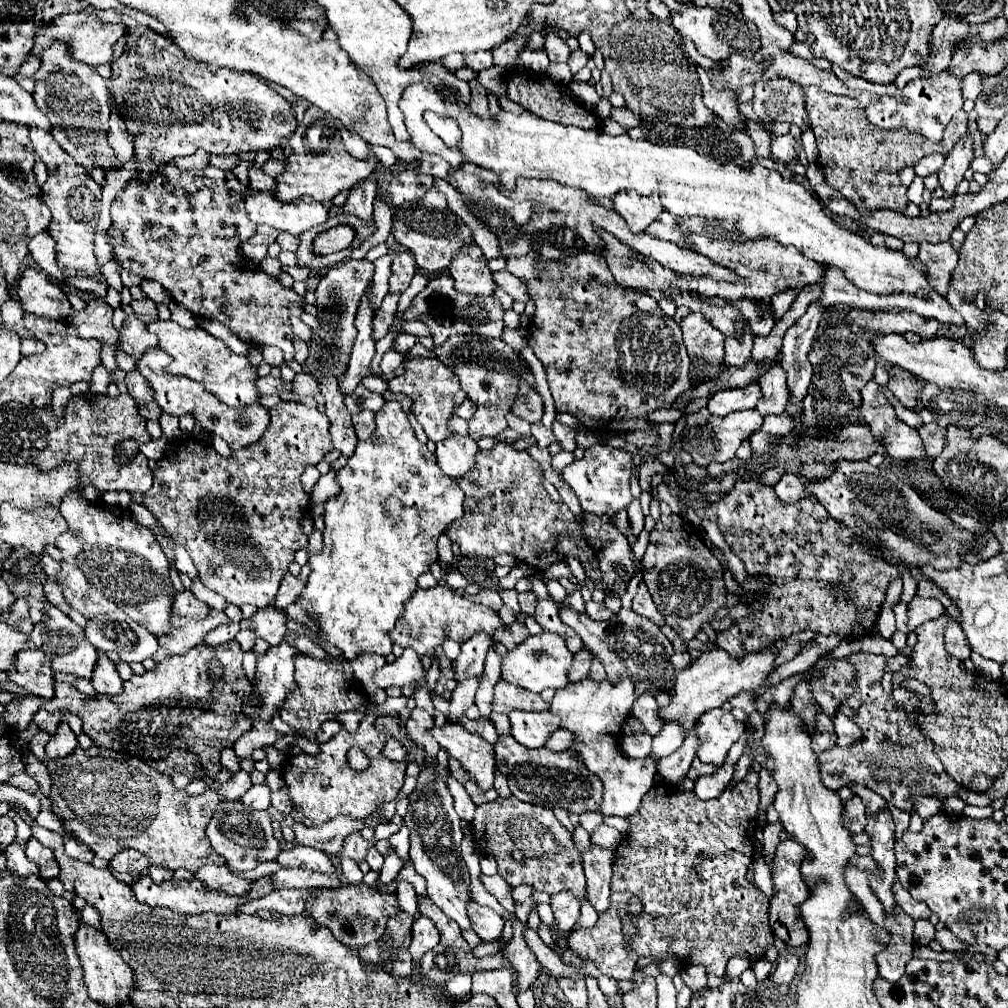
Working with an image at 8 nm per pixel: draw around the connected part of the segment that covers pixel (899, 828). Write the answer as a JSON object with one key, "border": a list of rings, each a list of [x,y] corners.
{"border":[[[887,803],[889,809],[891,809],[891,815],[895,824],[895,837],[901,839],[903,831],[909,827],[909,813],[907,811],[899,811],[897,807],[893,807],[892,803]]]}

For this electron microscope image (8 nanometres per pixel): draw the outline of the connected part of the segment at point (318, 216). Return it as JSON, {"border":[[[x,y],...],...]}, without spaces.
{"border":[[[251,191],[251,195],[245,197],[245,207],[253,223],[265,223],[291,235],[323,227],[329,217],[329,207],[311,197],[299,197],[293,203],[277,203],[271,191]]]}

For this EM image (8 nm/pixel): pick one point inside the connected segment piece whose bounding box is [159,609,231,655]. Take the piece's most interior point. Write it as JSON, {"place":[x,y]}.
{"place":[187,633]}

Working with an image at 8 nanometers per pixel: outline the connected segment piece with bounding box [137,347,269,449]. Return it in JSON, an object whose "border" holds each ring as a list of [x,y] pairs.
{"border":[[[151,347],[151,351],[147,351],[147,355],[143,355],[143,359],[139,359],[139,363],[137,363],[141,375],[149,381],[149,385],[155,391],[155,401],[159,403],[159,407],[165,413],[171,413],[177,417],[181,417],[185,413],[195,415],[197,423],[201,423],[205,431],[223,437],[231,449],[247,447],[263,437],[265,429],[269,427],[269,411],[265,407],[241,407],[241,409],[227,407],[223,401],[215,399],[215,395],[205,391],[205,387],[201,383],[195,383],[181,375],[171,375],[167,371],[167,361],[171,361],[171,357],[165,351]]]}

